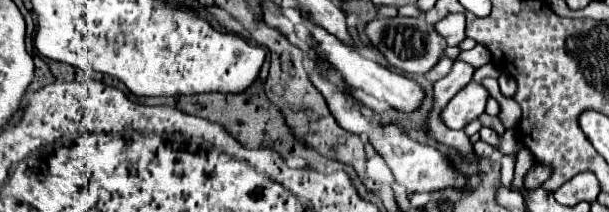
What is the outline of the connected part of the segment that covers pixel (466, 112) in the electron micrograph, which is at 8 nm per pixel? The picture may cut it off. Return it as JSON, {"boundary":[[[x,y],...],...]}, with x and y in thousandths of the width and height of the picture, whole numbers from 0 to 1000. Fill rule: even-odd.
{"boundary":[[[767,392],[724,524],[724,571],[737,608],[760,608],[770,571],[783,561],[796,524],[796,476],[800,476],[803,429],[790,392]]]}

